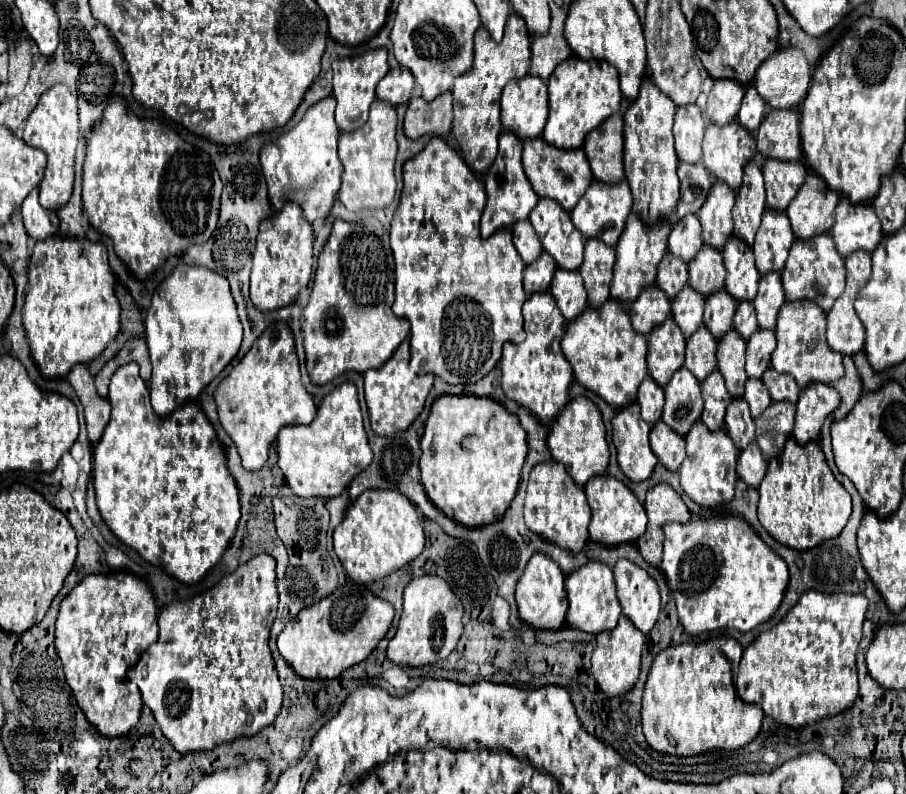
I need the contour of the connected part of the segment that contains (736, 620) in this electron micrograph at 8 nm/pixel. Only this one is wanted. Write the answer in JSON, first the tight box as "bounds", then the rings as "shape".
{"bounds":[662,516,788,634],"shape":[[[738,516],[692,518],[686,524],[668,522],[664,530],[662,572],[688,634],[718,628],[748,632],[766,622],[782,602],[788,586],[788,566]]]}

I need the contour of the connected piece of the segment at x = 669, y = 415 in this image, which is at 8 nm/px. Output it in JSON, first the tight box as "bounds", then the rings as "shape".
{"bounds":[662,368,702,436],"shape":[[[680,368],[664,388],[666,406],[662,420],[680,436],[684,436],[702,414],[702,396],[700,382],[688,372],[688,368]]]}

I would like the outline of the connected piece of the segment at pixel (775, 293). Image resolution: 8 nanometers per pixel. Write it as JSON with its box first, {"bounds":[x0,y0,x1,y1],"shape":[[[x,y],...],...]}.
{"bounds":[754,272,786,328],"shape":[[[768,272],[760,280],[758,294],[754,298],[754,308],[758,316],[758,326],[760,328],[776,328],[776,318],[780,306],[786,302],[782,282],[780,282],[780,272]]]}

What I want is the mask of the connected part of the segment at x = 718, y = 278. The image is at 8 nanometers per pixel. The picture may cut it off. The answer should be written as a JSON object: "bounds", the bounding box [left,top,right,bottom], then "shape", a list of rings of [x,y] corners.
{"bounds":[688,246,726,296],"shape":[[[702,246],[700,252],[688,262],[690,272],[690,286],[700,294],[710,296],[716,290],[724,288],[726,270],[722,264],[722,252],[712,246]]]}

